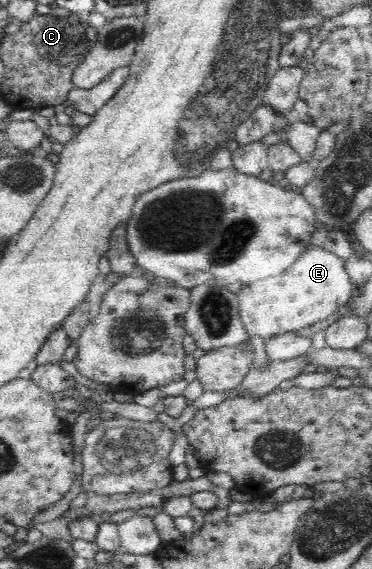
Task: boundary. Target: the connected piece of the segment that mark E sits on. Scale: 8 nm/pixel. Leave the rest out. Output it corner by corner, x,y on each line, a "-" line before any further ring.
311,244
281,275
244,285
236,295
247,333
266,340
327,319
356,293
355,284
345,270
345,259

